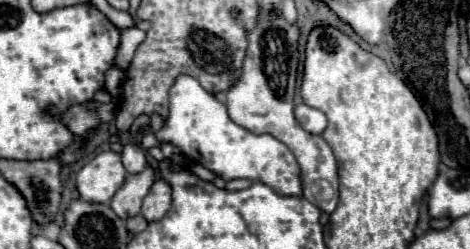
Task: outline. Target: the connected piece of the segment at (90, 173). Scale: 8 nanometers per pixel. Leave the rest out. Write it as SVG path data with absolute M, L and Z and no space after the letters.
M104 151L86 163L76 175L76 187L80 199L92 203L110 203L116 189L124 183L126 169L120 155L114 151Z

